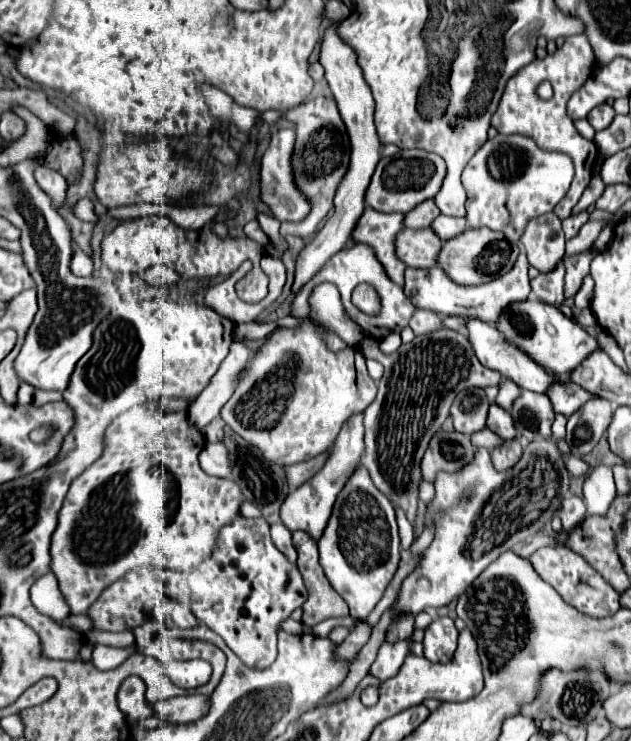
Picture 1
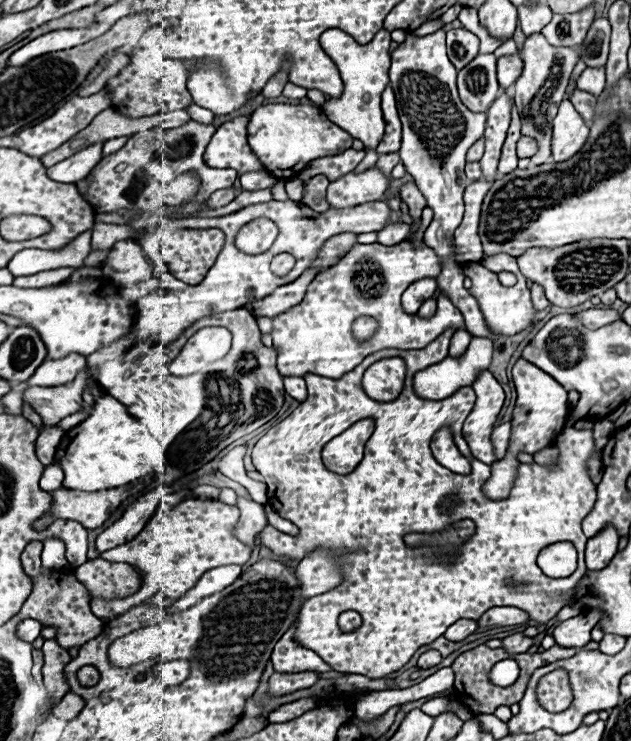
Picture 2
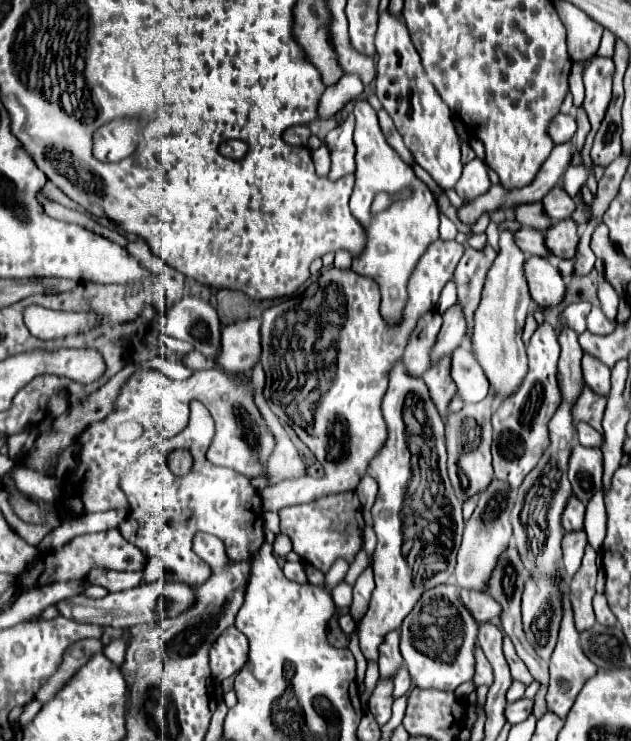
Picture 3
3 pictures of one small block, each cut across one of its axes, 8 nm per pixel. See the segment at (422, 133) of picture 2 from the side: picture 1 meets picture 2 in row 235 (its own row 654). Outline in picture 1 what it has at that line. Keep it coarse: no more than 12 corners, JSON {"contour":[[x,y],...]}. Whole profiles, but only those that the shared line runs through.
{"contour":[[438,618],[426,628],[424,656],[450,662],[458,642],[454,620]]}

